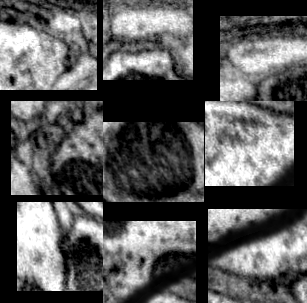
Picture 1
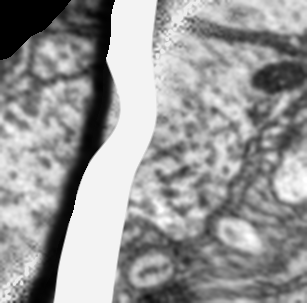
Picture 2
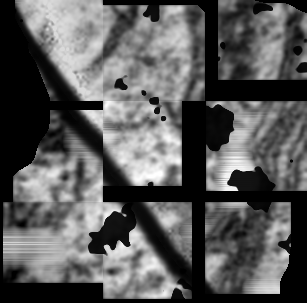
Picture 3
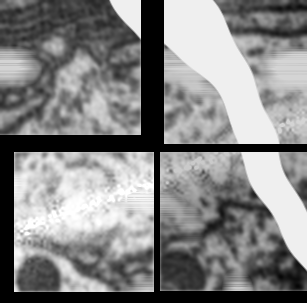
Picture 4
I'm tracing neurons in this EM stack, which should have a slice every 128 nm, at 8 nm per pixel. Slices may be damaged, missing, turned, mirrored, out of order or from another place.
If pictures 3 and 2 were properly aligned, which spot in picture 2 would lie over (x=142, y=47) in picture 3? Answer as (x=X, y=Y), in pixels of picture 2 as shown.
(x=282, y=64)

